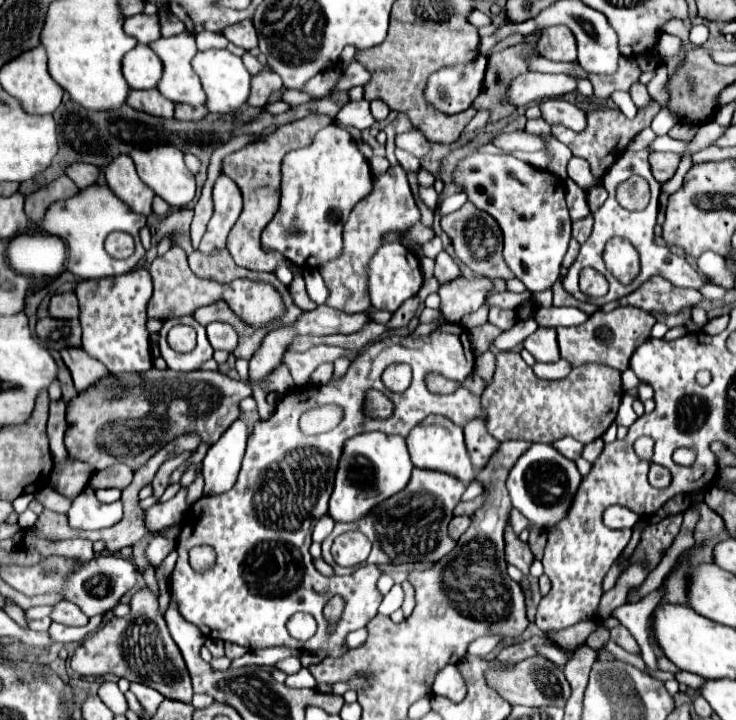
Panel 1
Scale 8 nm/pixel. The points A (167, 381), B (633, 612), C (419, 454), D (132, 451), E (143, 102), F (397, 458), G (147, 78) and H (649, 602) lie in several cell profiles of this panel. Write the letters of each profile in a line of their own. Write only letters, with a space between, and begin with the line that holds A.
A D
B H
C
E
F
G

